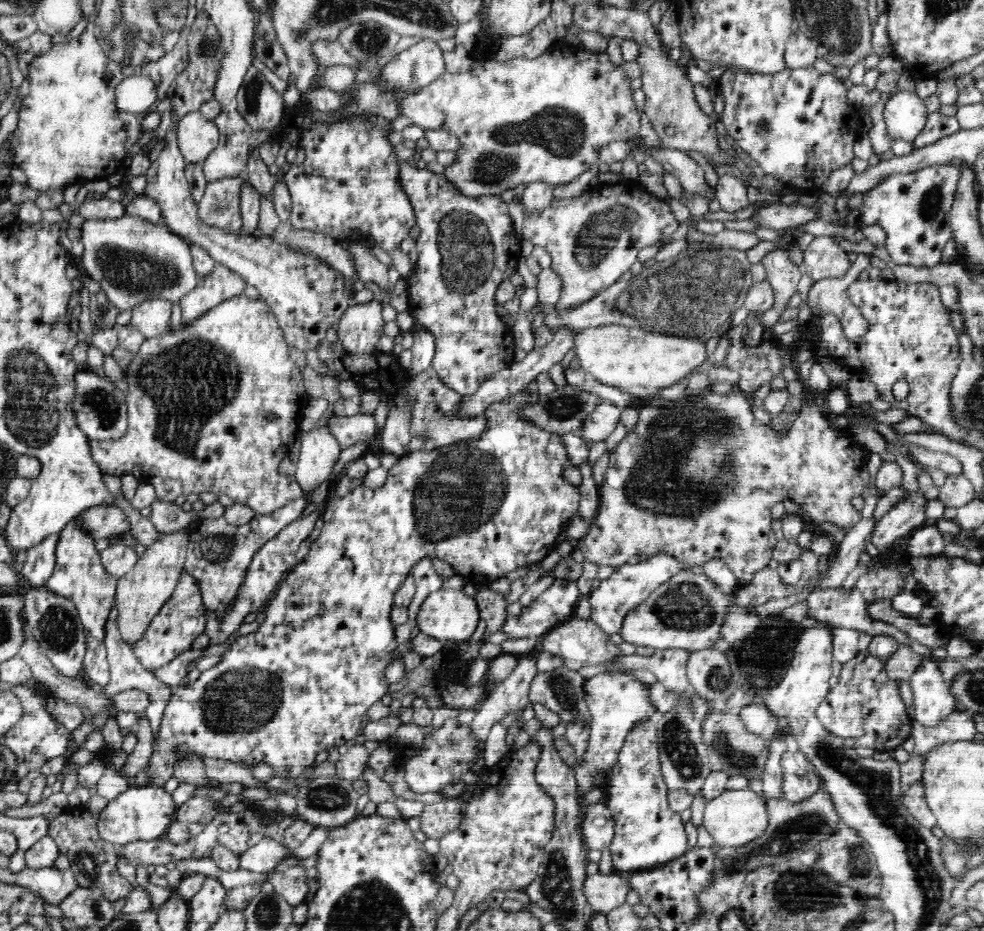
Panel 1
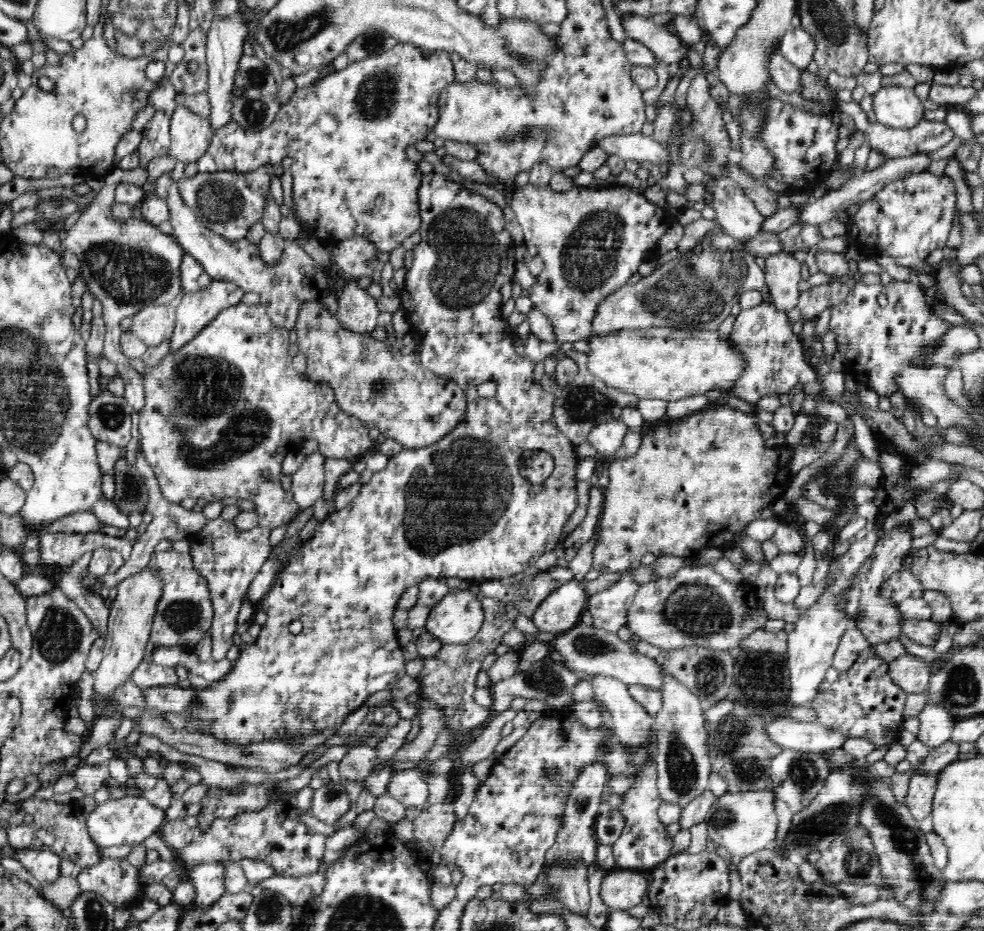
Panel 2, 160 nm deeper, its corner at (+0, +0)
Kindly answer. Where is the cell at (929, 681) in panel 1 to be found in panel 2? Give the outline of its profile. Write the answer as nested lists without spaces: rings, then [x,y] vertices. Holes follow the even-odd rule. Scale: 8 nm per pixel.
[[[927,698],[926,706],[918,714],[920,725],[917,740],[928,746],[929,750],[950,741],[956,718],[948,711],[943,706],[932,704]]]

